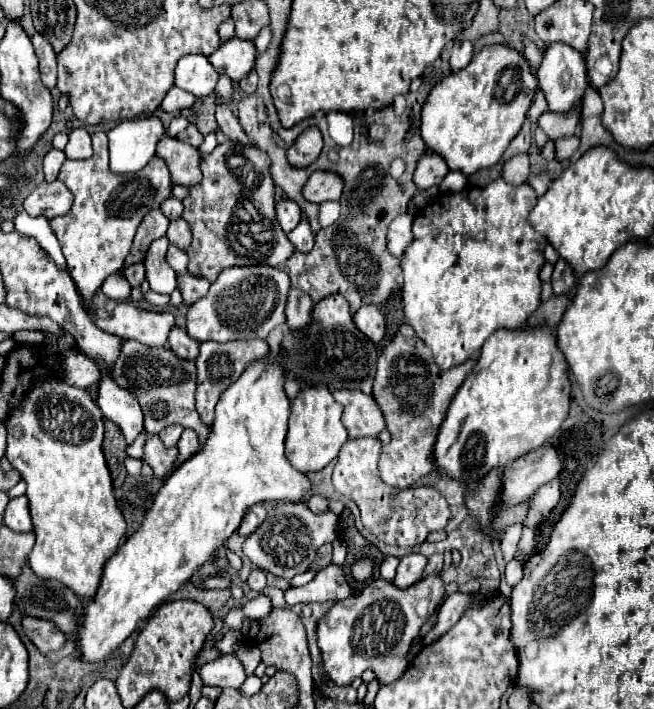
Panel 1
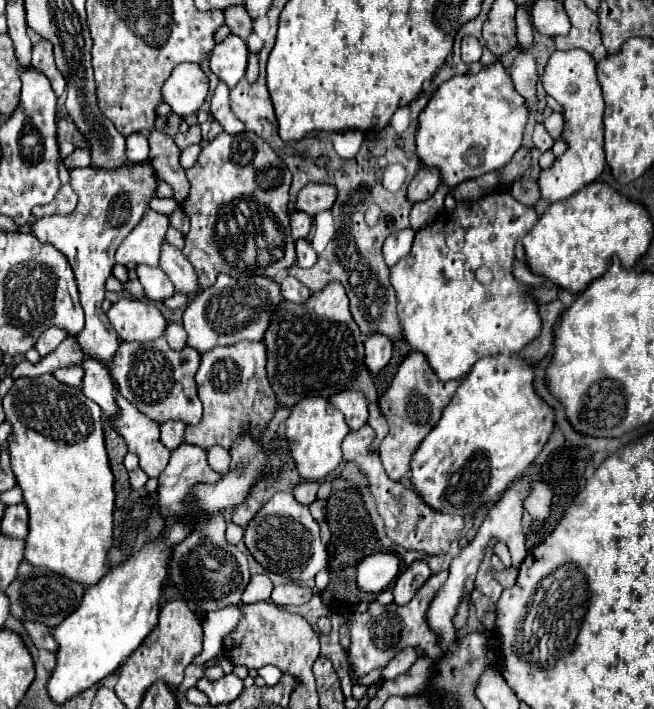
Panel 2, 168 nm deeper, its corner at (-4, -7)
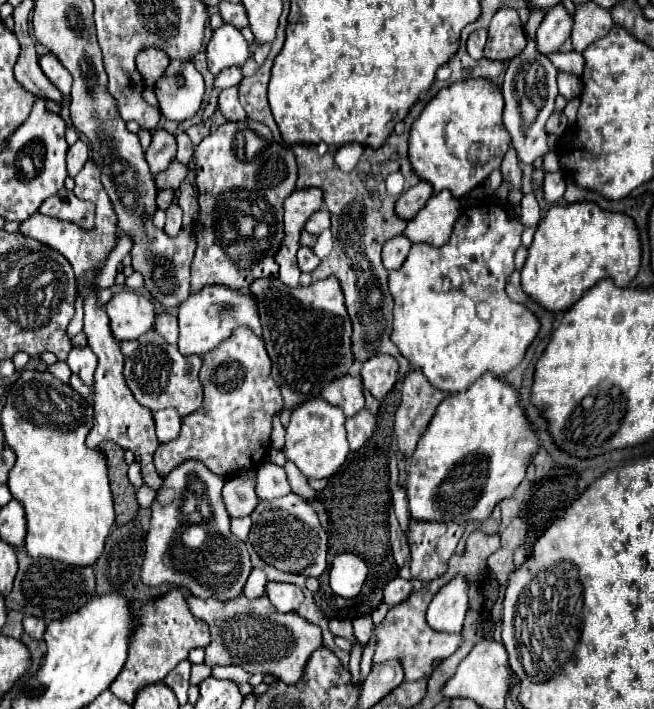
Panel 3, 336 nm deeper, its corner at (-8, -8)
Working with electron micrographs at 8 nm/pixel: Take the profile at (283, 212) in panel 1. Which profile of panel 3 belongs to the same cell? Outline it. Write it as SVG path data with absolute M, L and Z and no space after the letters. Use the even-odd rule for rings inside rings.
M327 210L315 212L315 214L307 220L307 224L305 224L305 230L307 230L309 234L319 234L319 232L323 232L325 228L329 228L329 212L327 212Z

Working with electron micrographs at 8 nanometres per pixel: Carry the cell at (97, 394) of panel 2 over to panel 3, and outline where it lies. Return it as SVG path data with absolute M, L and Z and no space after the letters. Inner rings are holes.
M71 348L67 358L69 368L91 388L93 394L93 376L97 368L97 356L91 352L91 348Z

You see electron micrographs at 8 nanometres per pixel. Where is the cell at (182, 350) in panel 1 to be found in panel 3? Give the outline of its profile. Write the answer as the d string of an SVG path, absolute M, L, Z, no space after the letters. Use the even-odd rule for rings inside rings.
M159 314L159 316L157 316L155 330L157 330L169 344L177 344L177 340L179 340L179 326L177 326L177 318L175 318L175 316Z

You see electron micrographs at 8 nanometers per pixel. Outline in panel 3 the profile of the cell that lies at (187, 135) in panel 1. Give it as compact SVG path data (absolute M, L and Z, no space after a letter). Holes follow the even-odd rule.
M185 132L179 134L177 136L177 144L179 144L179 148L177 148L177 160L183 162L183 164L189 164L191 156L193 156L193 144L191 144L189 136Z

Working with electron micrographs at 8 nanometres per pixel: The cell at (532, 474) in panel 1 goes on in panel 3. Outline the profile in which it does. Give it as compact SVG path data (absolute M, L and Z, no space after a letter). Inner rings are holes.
M463 574L455 576L449 584L445 584L429 604L427 624L437 632L459 634L469 608L467 590L469 582Z

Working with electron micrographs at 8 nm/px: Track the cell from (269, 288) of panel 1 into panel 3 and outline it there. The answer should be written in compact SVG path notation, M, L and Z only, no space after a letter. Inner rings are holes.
M209 284L205 288L201 288L199 292L191 294L189 300L185 300L179 306L177 318L179 318L179 352L185 356L189 356L189 354L203 356L203 354L211 352L221 342L225 342L239 326L247 326L257 336L261 336L257 298L251 292L237 292L227 286Z

